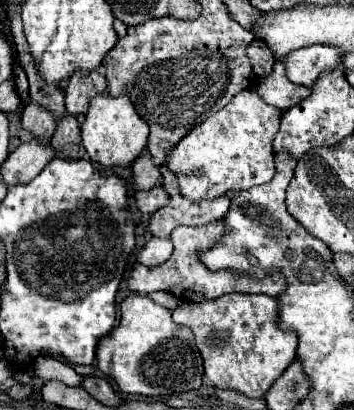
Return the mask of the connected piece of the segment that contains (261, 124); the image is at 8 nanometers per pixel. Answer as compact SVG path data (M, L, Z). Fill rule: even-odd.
M241 90L223 110L195 126L171 150L167 166L179 176L181 192L189 200L203 200L269 182L275 174L271 136L279 130L279 120L279 108L267 104L254 90Z

